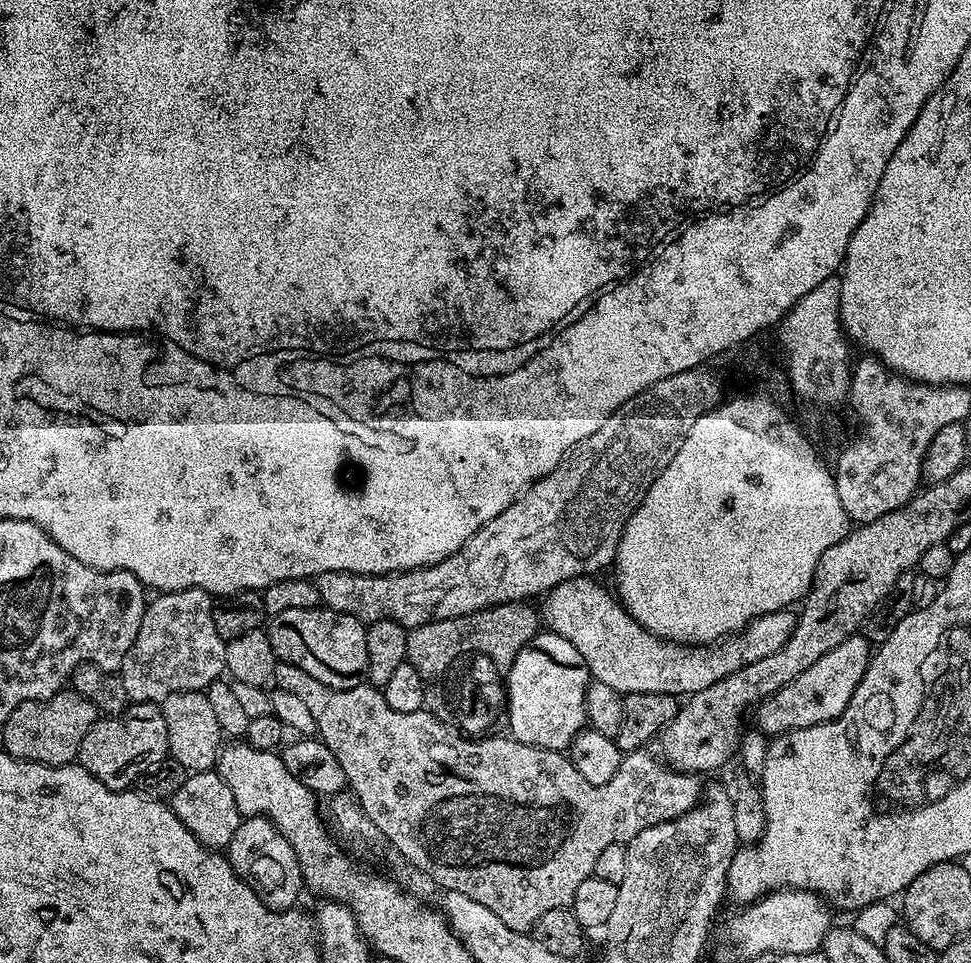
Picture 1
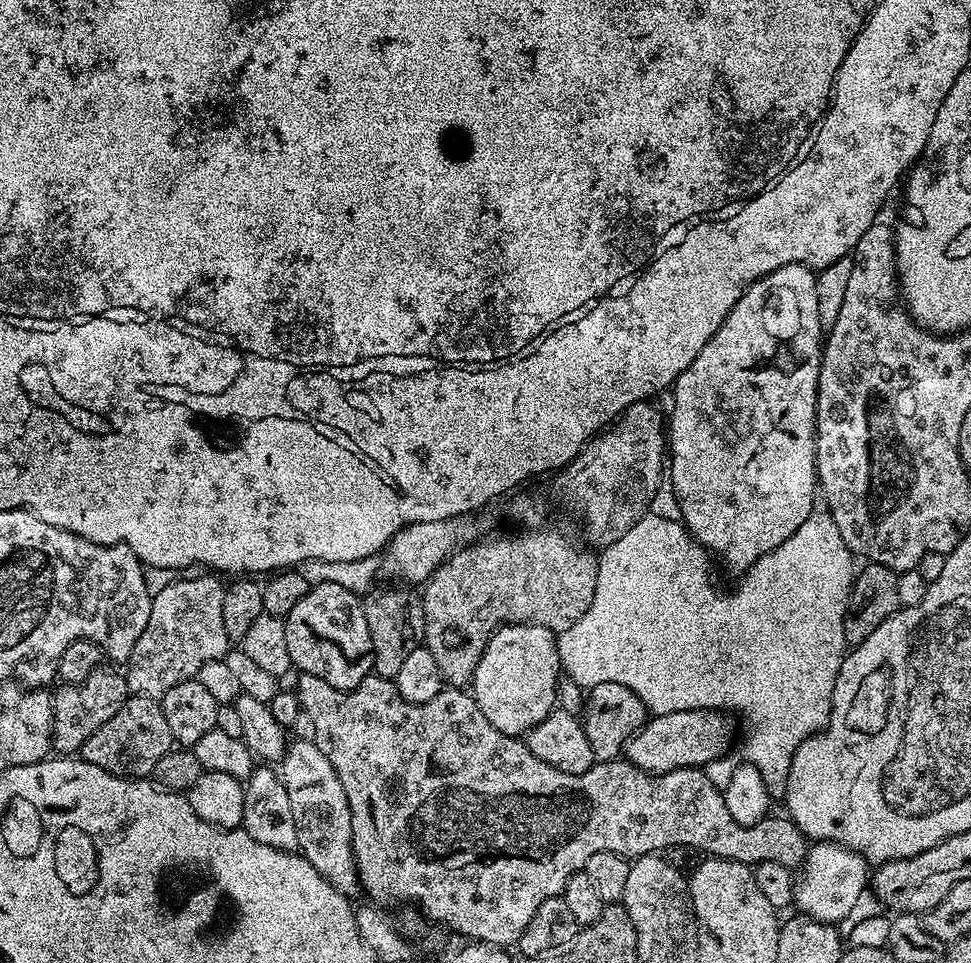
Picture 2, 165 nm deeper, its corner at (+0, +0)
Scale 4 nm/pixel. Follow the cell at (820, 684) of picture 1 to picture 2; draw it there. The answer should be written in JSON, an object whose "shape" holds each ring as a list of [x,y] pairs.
{"shape":[[[710,708],[652,716],[647,724],[640,727],[638,734],[630,738],[623,755],[635,768],[653,774],[708,766],[721,759],[732,744],[732,724],[728,720],[731,719],[725,713],[714,712]]]}

